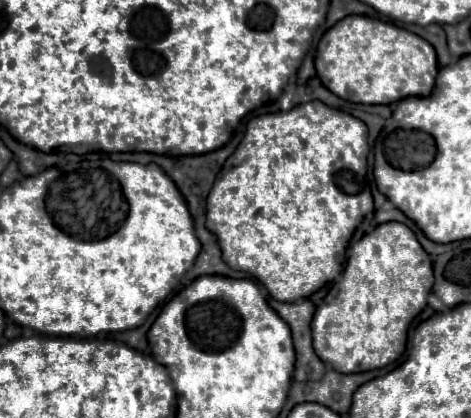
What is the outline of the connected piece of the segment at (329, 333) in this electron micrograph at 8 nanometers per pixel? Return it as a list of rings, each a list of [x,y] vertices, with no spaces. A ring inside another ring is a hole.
[[[390,221],[390,223],[382,223],[378,225],[372,233],[364,235],[350,251],[348,251],[348,261],[346,261],[346,269],[344,273],[336,279],[334,287],[328,291],[328,295],[324,297],[322,305],[318,307],[318,319],[316,319],[316,313],[314,313],[314,319],[312,319],[312,339],[314,339],[314,351],[316,355],[328,363],[330,367],[334,367],[336,371],[342,371],[342,373],[362,373],[362,371],[372,371],[372,369],[378,369],[378,367],[386,367],[388,363],[396,361],[404,349],[406,349],[406,333],[408,333],[408,325],[412,323],[412,319],[426,307],[426,297],[430,293],[434,283],[433,265],[428,257],[428,253],[422,249],[422,245],[418,243],[414,231],[404,225],[404,223],[396,223],[396,221]]]

